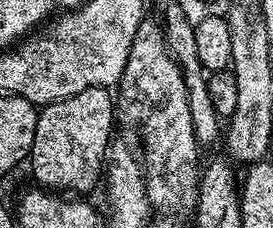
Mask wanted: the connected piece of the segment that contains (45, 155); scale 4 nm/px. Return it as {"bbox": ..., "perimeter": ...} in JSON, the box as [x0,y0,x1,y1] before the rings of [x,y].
{"bbox":[28,87,116,195],"perimeter":[[[88,87],[84,91],[80,91],[76,95],[72,95],[68,99],[60,99],[53,101],[51,105],[43,105],[38,109],[38,118],[36,119],[36,139],[32,139],[32,147],[30,148],[30,156],[28,158],[28,166],[30,165],[30,173],[35,177],[37,184],[47,191],[69,191],[74,195],[90,195],[94,188],[99,188],[100,182],[104,177],[104,166],[108,160],[108,150],[112,145],[112,136],[110,137],[110,128],[116,125],[116,101],[112,96],[111,90],[106,87]]]}

